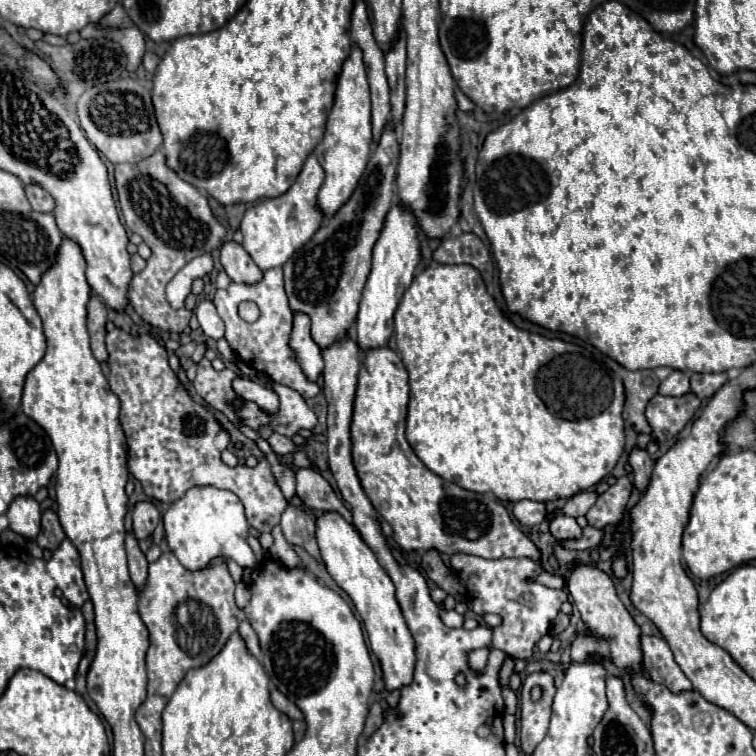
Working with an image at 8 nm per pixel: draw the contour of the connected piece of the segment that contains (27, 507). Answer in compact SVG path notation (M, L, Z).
M17 496L7 510L9 528L25 538L35 538L41 530L41 508L33 496Z

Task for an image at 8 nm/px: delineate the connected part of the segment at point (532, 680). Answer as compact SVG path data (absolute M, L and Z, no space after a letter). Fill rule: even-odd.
M533 672L523 680L523 686L521 686L521 748L525 754L533 754L535 746L547 734L553 696L555 696L555 684L553 684L551 674ZM535 684L543 686L543 698L539 702L533 702L529 696Z

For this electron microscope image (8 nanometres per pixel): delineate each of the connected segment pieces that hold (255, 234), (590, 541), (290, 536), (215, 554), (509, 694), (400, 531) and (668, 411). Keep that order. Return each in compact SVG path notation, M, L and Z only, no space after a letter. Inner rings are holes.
M311 154L305 160L295 184L285 194L261 200L259 204L247 208L241 220L243 248L249 252L249 256L261 270L283 266L289 260L289 256L293 256L293 252L297 252L297 248L301 248L301 244L305 244L317 232L317 228L323 222L323 216L315 206L315 198L323 184L323 178L325 172L317 158Z
M587 526L587 528L583 528L581 538L577 538L577 540L561 540L561 546L569 548L569 550L587 550L587 548L595 548L601 540L603 540L603 530Z
M289 506L281 516L281 528L283 528L283 536L289 544L305 548L317 560L321 558L319 548L317 548L317 540L315 540L315 520L313 520L313 516L309 516L301 508Z
M213 486L191 488L183 498L171 504L171 508L163 516L163 522L169 548L187 570L201 570L209 566L213 558L235 560L241 568L257 564L257 558L247 544L249 522L245 518L243 504L229 490L219 490Z
M509 684L502 686L502 695L504 698L504 712L515 715L517 710L517 697L513 690L509 689Z
M389 346L385 348L369 348L365 350L365 358L359 370L359 384L353 404L353 418L351 418L351 456L355 472L361 480L361 486L369 500L373 502L375 510L391 524L395 542L405 550L429 550L435 548L445 554L473 554L481 558L513 558L523 556L531 558L533 562L541 564L539 548L513 524L509 512L499 504L493 494L477 494L465 490L453 482L443 480L441 476L433 474L411 450L409 442L405 440L405 416L407 416L407 400L409 400L409 384L407 384L407 370L395 350Z
M689 392L679 398L655 396L647 406L647 420L653 428L653 436L663 442L673 438L683 430L683 426L693 418L701 400Z

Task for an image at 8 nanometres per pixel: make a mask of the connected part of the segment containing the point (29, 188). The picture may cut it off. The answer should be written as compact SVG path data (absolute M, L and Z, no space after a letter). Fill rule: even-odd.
M27 184L25 186L25 196L27 196L31 208L37 210L37 212L53 212L53 208L55 208L55 202L53 202L51 194L45 192L37 184Z

